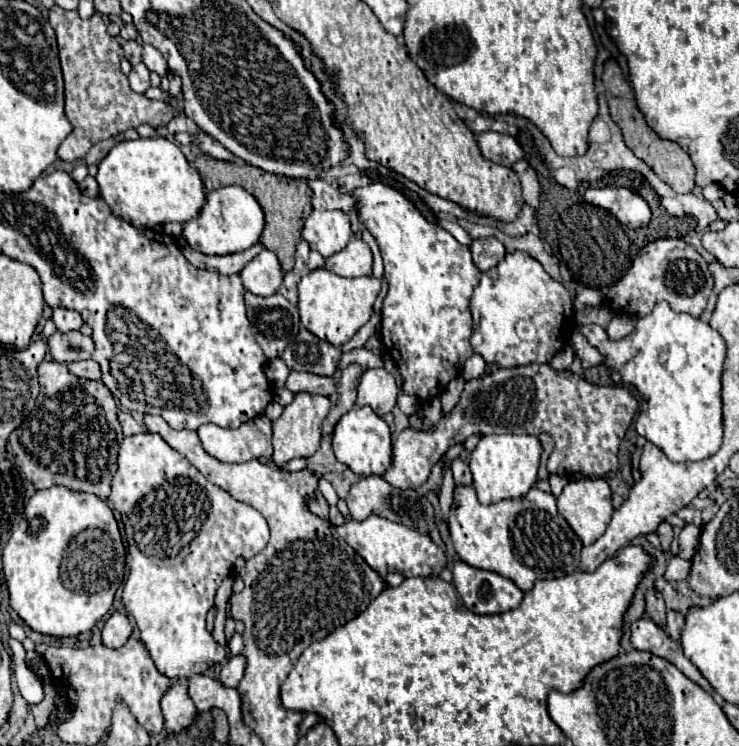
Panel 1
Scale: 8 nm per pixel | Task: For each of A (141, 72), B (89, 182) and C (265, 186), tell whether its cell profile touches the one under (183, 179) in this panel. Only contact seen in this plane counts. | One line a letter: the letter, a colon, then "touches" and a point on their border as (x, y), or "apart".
A: apart
B: touches (97, 185)
C: touches (200, 177)

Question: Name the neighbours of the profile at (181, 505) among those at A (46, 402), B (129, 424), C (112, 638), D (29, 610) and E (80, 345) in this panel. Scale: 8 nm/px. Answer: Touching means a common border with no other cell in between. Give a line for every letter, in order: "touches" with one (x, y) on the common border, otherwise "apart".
A: touches (115, 470)
B: touches (135, 433)
C: touches (129, 617)
D: touches (125, 548)
E: apart

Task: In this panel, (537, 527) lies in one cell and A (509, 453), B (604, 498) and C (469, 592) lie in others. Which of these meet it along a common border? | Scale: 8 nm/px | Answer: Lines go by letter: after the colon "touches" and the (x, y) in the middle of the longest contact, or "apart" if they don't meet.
A: touches (488, 503)
B: touches (567, 522)
C: touches (494, 571)

